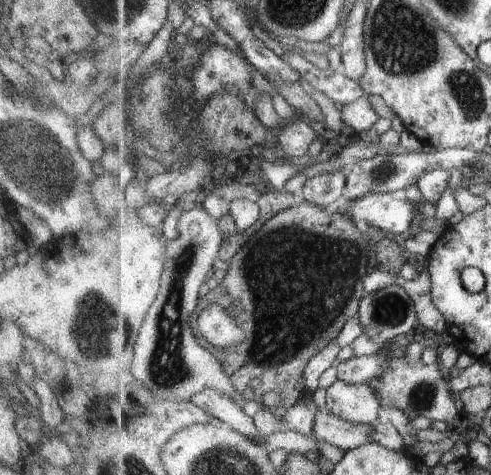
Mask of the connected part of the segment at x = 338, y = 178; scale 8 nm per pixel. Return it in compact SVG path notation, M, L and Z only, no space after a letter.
M337 170L332 174L321 174L308 178L299 199L321 206L321 208L331 206L331 203L335 202L339 196L344 196L347 171Z

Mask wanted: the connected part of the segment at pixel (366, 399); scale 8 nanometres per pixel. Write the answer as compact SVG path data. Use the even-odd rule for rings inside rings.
M336 380L326 389L324 410L347 422L374 425L381 410L381 400L370 384L349 384Z

